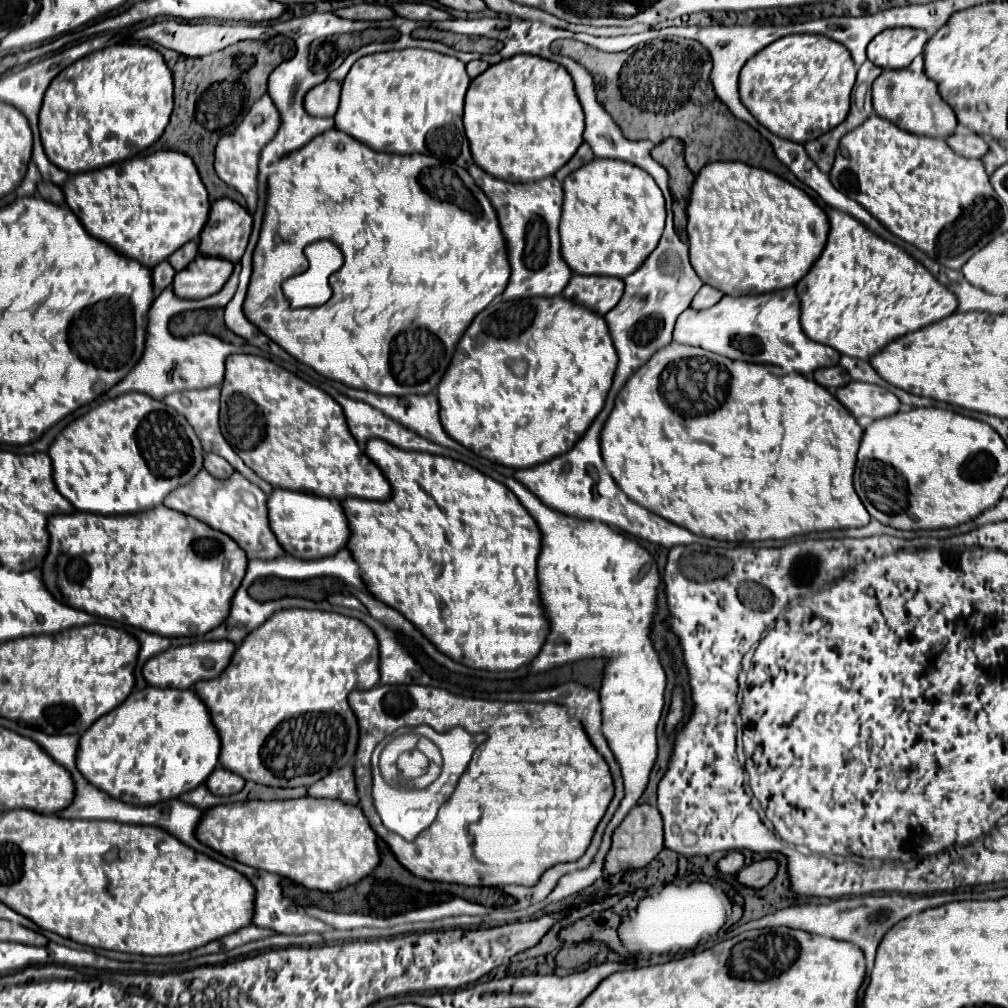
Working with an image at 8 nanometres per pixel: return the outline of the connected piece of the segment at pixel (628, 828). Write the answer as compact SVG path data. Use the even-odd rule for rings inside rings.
M640 804L630 810L630 814L622 820L622 824L612 834L612 846L604 860L604 874L618 874L632 868L642 868L650 864L658 852L664 848L664 836L662 836L662 816L656 806Z

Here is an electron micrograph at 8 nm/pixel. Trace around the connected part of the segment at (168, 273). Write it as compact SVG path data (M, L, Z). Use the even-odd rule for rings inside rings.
M162 262L158 266L152 268L152 286L156 292L162 292L166 288L172 286L172 280L174 280L174 268L168 264L168 262Z

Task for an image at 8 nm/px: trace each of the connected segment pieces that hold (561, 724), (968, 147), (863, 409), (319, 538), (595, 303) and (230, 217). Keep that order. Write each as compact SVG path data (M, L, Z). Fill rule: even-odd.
M418 684L374 686L372 690L364 690L364 692L354 690L348 696L348 704L350 704L352 712L356 714L358 728L360 728L358 752L356 752L356 762L354 762L354 778L356 778L356 792L360 798L360 808L362 808L364 816L368 818L370 828L374 828L376 836L382 838L390 846L396 860L406 870L410 870L416 876L422 876L426 880L462 884L462 886L506 886L506 884L534 886L538 882L538 878L542 876L542 872L546 872L554 864L578 860L586 852L586 848L592 840L594 828L602 820L602 816L614 796L614 786L612 786L612 776L610 776L608 764L598 754L598 750L592 746L592 742L588 740L588 736L586 736L582 724L578 722L578 718L574 716L574 712L564 706L536 704L536 702L476 700L476 698L456 696L442 688L418 686ZM448 722L452 722L452 726L456 726L456 728L442 732ZM402 726L418 726L418 728L414 728L414 732L430 738L442 752L442 758L444 758L442 774L438 776L438 780L434 780L434 784L430 784L424 790L390 788L390 786L386 786L386 782L380 776L378 756L380 756L382 746L378 746L376 750L374 750L374 746ZM464 728L466 730L468 728L484 730L488 734L488 740L486 740L486 734L470 734Z
M970 132L970 134L952 134L946 138L946 144L960 156L966 158L982 158L988 152L988 144L982 136Z
M848 382L836 390L836 398L854 418L868 416L878 420L896 414L900 408L900 400L892 392L866 382Z
M274 488L272 494L268 496L266 506L268 506L270 528L278 544L282 544L284 552L294 558L316 560L316 558L332 556L334 552L342 550L350 538L350 528L346 524L346 516L340 500L318 498L306 492L290 492L290 490Z
M574 274L568 286L564 288L562 296L580 306L586 306L598 316L604 316L620 302L622 292L624 292L624 282L620 278Z
M222 198L212 204L206 226L200 232L198 250L202 256L224 258L240 262L248 236L252 230L252 216L234 200Z

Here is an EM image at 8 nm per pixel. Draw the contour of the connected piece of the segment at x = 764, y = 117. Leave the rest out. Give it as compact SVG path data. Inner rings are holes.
M790 34L762 48L742 68L738 88L742 104L762 126L772 134L804 144L844 122L854 82L856 64L842 44L820 34Z

